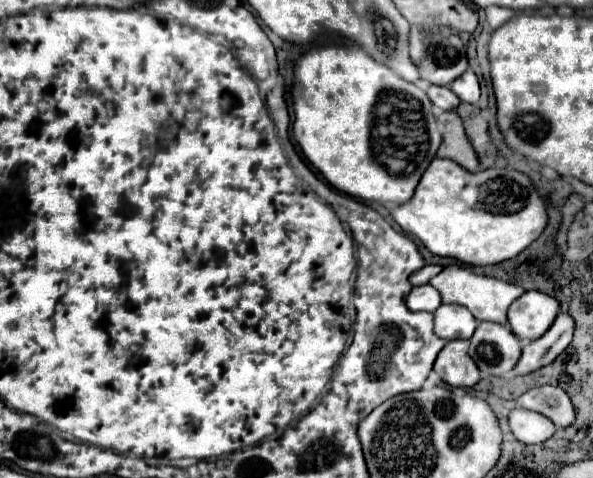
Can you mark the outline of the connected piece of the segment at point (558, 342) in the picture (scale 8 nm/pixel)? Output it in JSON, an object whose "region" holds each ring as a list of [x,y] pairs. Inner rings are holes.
{"region":[[[559,312],[553,326],[539,340],[533,340],[523,348],[523,354],[513,372],[517,376],[523,376],[551,364],[571,344],[571,338],[573,318],[569,314]]]}

